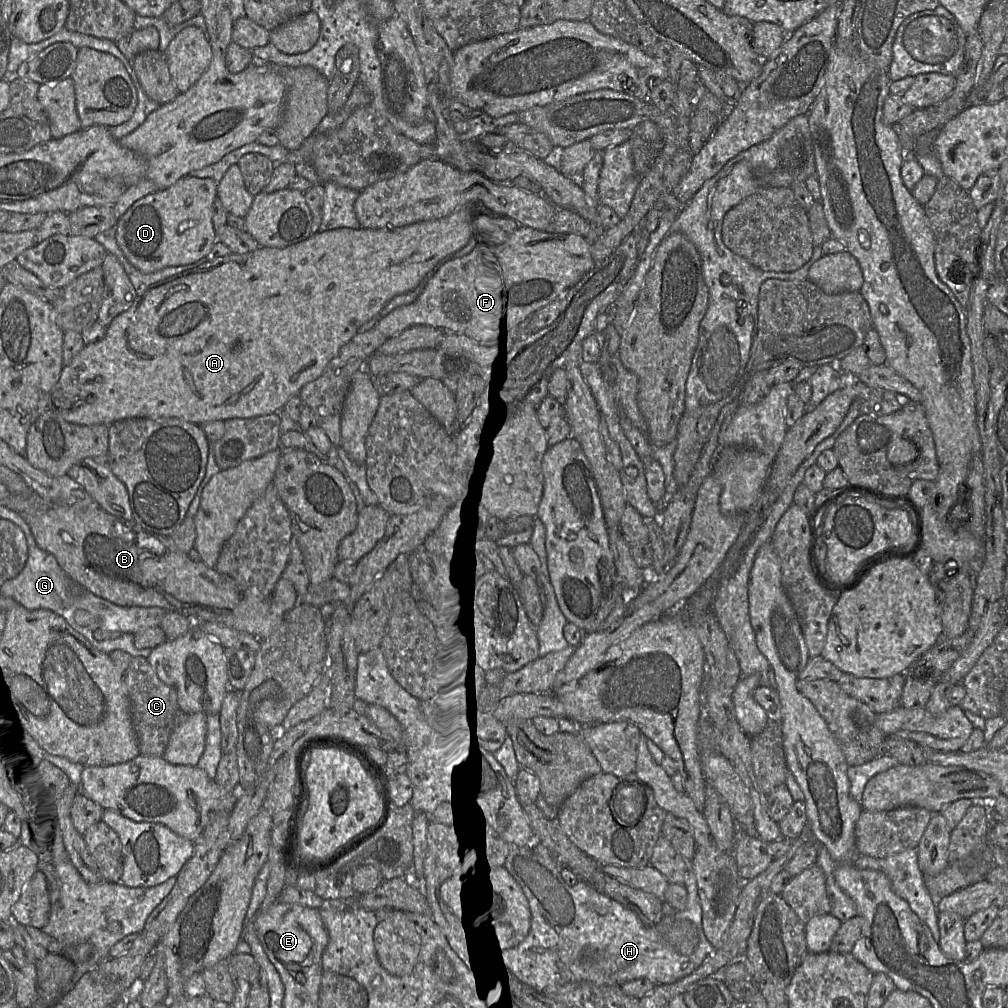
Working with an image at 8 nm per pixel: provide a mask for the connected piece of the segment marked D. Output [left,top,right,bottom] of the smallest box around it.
[115,175,218,273]

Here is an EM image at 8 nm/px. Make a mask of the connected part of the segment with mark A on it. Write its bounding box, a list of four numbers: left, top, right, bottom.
[49,207,478,426]

